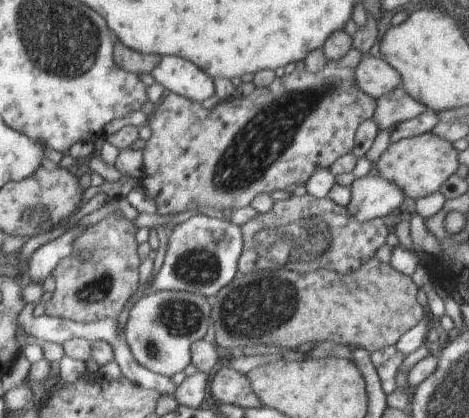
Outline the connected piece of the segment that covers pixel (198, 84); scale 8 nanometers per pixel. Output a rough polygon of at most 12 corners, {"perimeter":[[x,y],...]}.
{"perimeter":[[163,55],[150,73],[165,90],[199,103],[215,94],[195,63]]}

